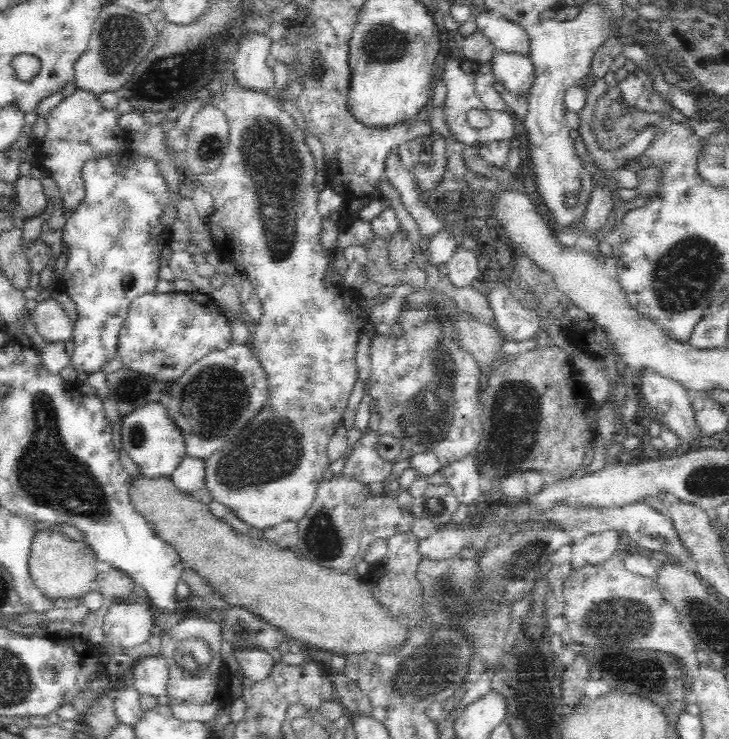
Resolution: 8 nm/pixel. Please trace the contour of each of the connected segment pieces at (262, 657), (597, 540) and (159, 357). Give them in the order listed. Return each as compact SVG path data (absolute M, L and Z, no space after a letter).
M258 649L238 651L235 658L241 666L240 676L247 684L266 680L273 673L276 665L271 653Z
M608 531L601 535L587 535L580 544L571 546L572 568L582 568L586 564L604 563L614 553L620 552L622 532Z
M146 292L132 301L118 341L117 354L124 367L155 376L160 382L172 382L210 352L233 343L228 319L210 294L192 292Z

